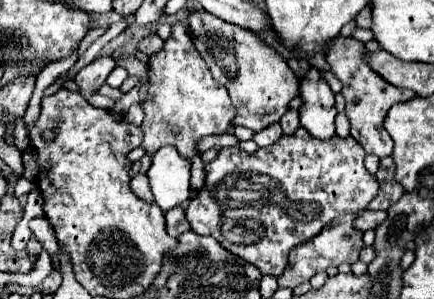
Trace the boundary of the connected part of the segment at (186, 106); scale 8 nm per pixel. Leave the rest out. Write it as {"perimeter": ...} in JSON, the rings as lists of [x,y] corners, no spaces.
{"perimeter":[[[181,24],[173,26],[173,36],[165,42],[163,50],[149,58],[149,90],[141,108],[145,112],[141,148],[147,156],[153,156],[165,144],[173,144],[183,158],[191,160],[199,154],[197,142],[201,138],[221,136],[235,128],[235,108],[227,88],[213,80],[207,62],[199,56],[187,28]]]}

